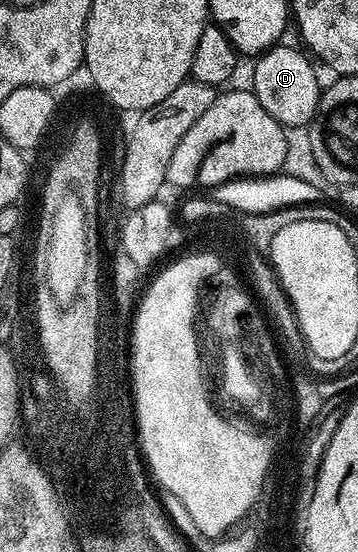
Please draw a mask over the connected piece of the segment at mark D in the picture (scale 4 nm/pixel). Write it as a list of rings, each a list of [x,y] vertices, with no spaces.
[[[287,44],[275,45],[254,58],[255,70],[251,73],[249,88],[261,107],[265,107],[265,111],[269,111],[269,115],[273,115],[279,125],[291,131],[299,128],[302,130],[310,126],[311,120],[315,118],[321,84],[319,85],[319,77],[311,66],[312,58],[302,48],[294,49]]]

